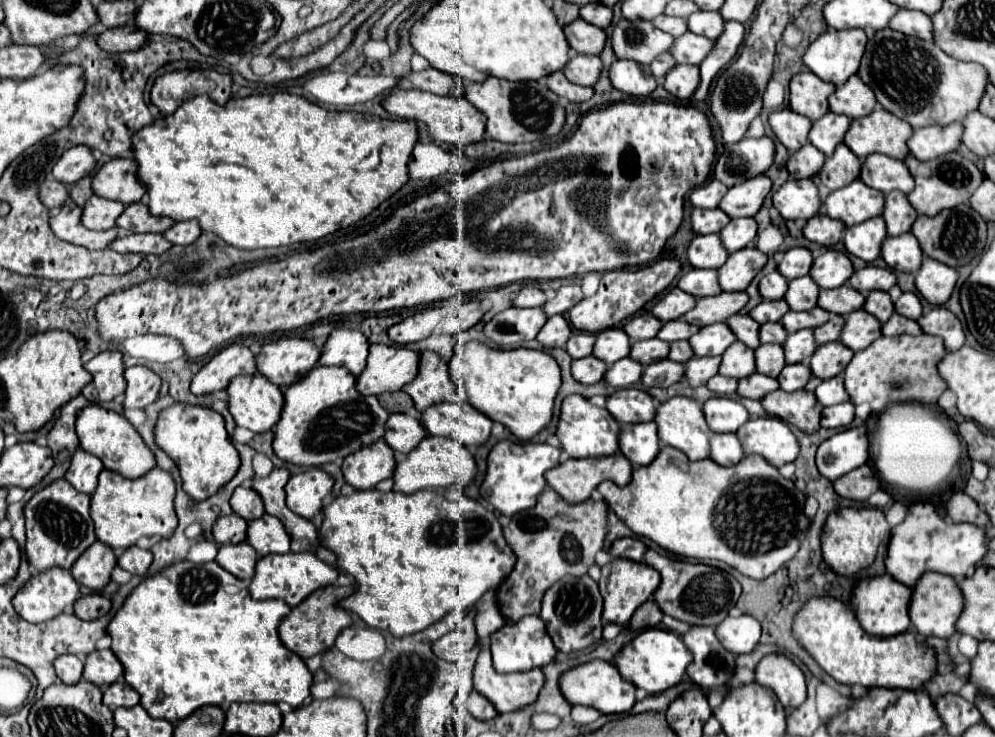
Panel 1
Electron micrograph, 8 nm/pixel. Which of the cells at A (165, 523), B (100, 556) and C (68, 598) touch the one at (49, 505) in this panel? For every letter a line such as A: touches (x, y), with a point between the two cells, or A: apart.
A: touches (91, 517)
B: touches (82, 553)
C: touches (51, 568)

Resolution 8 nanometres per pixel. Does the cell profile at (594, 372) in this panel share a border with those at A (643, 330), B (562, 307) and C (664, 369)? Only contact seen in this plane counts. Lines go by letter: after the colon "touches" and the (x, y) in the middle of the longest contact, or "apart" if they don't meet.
A: apart
B: apart
C: apart

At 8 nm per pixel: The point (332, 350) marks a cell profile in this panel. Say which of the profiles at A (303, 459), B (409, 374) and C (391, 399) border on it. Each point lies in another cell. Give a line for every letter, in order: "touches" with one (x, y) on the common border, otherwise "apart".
A: touches (339, 365)
B: touches (366, 361)
C: apart

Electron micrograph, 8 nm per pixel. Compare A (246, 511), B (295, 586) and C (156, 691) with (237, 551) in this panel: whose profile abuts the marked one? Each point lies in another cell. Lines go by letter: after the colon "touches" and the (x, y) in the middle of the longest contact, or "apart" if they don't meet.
A: apart
B: touches (254, 571)
C: touches (230, 573)

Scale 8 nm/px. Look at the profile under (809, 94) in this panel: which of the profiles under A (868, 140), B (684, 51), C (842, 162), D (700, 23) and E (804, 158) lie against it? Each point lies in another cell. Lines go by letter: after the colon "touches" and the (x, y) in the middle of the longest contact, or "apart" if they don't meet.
A: apart
B: apart
C: apart
D: apart
E: apart

